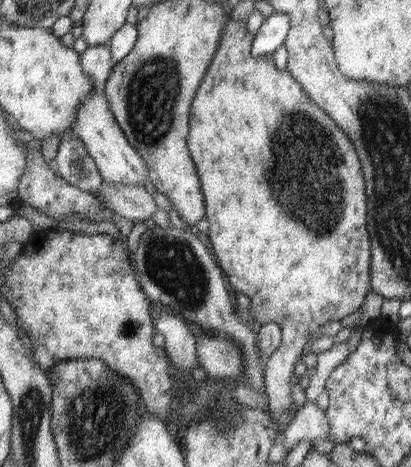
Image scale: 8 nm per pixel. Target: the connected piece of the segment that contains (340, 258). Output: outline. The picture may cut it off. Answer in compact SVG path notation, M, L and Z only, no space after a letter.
M229 20L225 24L225 30L221 34L220 46L217 46L216 56L209 64L204 81L197 90L197 102L193 102L193 138L189 138L189 146L193 146L193 158L197 158L197 171L201 178L201 186L205 193L205 209L207 220L210 223L209 235L206 240L215 254L214 258L221 270L227 275L229 287L234 293L242 292L250 298L249 312L254 320L261 323L275 321L282 330L282 341L277 350L268 356L263 362L265 393L268 396L269 414L273 422L277 422L279 432L277 438L285 430L284 423L289 425L293 415L299 407L293 402L291 392L294 376L293 369L301 360L303 348L312 342L312 337L318 332L319 327L329 321L340 321L345 316L359 310L359 306L365 302L365 294L369 292L369 280L371 280L371 256L369 256L369 234L367 234L367 195L365 192L365 180L362 166L351 140L347 138L344 130L335 126L331 116L317 106L316 102L306 93L301 83L296 82L288 70L280 71L275 67L270 56L255 58L251 56L251 40L254 35L247 32L245 22Z

